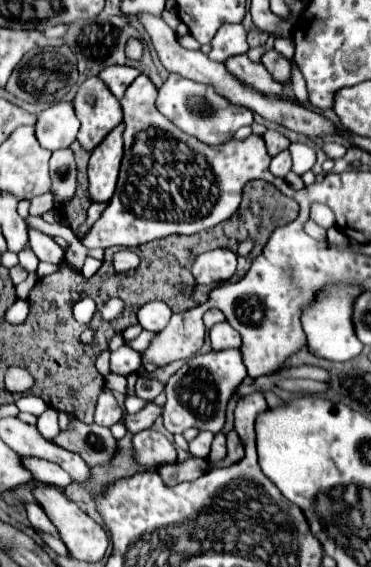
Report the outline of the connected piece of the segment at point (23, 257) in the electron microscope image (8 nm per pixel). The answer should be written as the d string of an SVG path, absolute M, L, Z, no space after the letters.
M26 244L20 252L18 252L18 258L20 258L20 266L24 266L28 272L34 272L38 268L38 258L36 254L30 250L30 244Z

